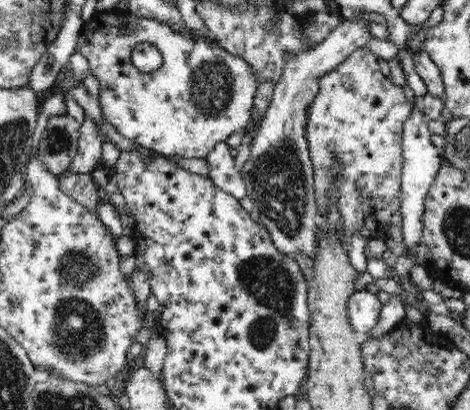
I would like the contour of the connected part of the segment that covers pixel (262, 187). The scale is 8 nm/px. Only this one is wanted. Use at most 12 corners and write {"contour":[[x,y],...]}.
{"contour":[[344,20],[287,55],[241,168],[280,253],[317,255],[305,129],[320,78],[375,37]]}

